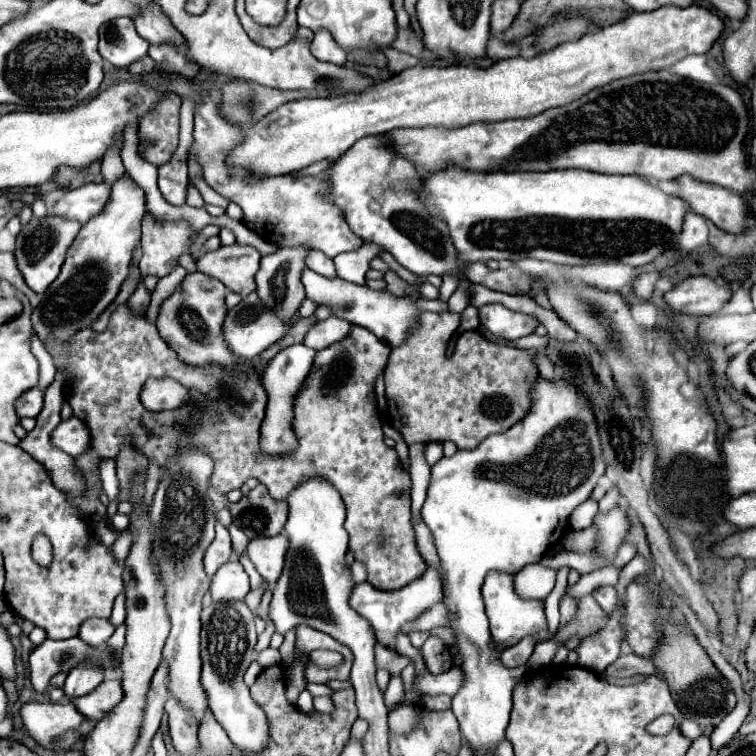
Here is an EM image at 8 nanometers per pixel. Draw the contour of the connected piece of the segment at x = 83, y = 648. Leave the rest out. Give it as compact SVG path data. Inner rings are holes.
M78 637L60 639L60 641L46 639L42 645L34 647L28 657L28 667L30 667L30 681L36 693L40 695L46 693L52 677L58 671L68 673L76 663L80 663L82 659L88 659L88 655L96 655L96 659L100 659L104 669L110 667L112 653L104 645L88 647Z

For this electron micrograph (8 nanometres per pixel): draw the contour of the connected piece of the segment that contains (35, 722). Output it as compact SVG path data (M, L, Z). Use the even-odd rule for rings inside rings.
M28 701L20 709L24 731L44 749L68 751L80 739L80 725L86 721L70 703Z

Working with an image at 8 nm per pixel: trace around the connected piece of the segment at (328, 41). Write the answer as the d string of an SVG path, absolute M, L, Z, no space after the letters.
M320 31L318 35L314 35L312 55L316 59L324 59L326 63L334 63L334 65L344 65L344 61L346 61L346 51L340 51L340 47L336 47L336 43L334 43L332 35L328 35L328 31Z

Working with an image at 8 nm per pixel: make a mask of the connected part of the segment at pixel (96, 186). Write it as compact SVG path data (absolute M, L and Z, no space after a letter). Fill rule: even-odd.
M86 183L78 189L64 191L62 199L56 203L56 215L70 215L70 219L88 223L92 217L100 215L110 201L110 185L108 183Z

